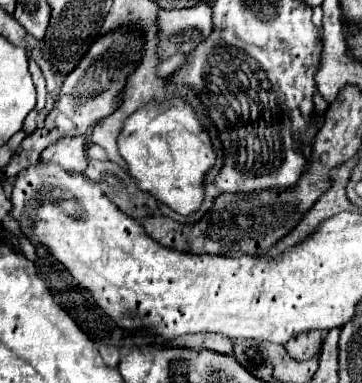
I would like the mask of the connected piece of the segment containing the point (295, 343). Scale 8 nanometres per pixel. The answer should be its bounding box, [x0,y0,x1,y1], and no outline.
[285,330,321,360]

